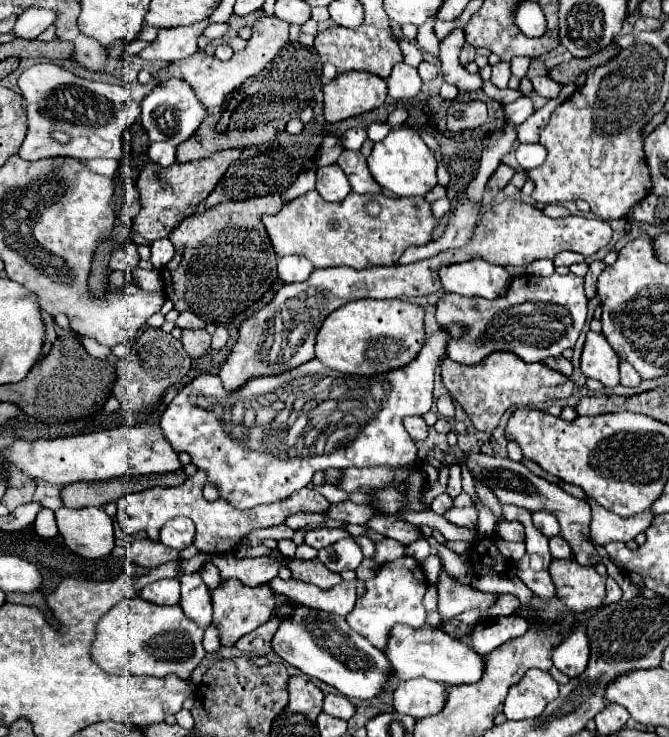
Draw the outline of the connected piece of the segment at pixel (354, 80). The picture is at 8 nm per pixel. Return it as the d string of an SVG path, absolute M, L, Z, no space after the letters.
M344 72L324 86L324 118L326 122L336 124L340 120L380 108L384 100L386 100L386 82L380 76L372 76L370 72Z

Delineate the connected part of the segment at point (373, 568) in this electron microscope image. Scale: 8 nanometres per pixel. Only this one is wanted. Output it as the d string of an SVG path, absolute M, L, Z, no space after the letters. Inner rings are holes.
M364 558L360 566L355 570L356 578L367 581L372 578L378 570L379 566L371 558Z

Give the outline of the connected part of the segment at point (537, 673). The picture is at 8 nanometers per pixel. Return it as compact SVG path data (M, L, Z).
M532 668L518 684L510 688L504 702L504 714L508 720L514 721L536 718L556 696L556 680L552 680L548 672Z

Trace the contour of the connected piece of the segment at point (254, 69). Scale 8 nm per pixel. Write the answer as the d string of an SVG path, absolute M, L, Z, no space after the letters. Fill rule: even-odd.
M264 16L252 26L252 38L248 40L248 46L244 48L244 52L234 54L226 62L222 62L218 58L202 56L196 52L190 58L178 60L178 62L170 64L168 68L160 70L156 74L156 80L166 80L166 76L182 76L182 80L186 80L188 84L192 84L192 88L196 88L196 94L200 94L200 100L208 108L208 112L216 112L232 90L236 90L248 78L258 74L278 54L278 50L288 42L288 28L290 28L290 24L284 24L284 20L280 20L276 16Z

